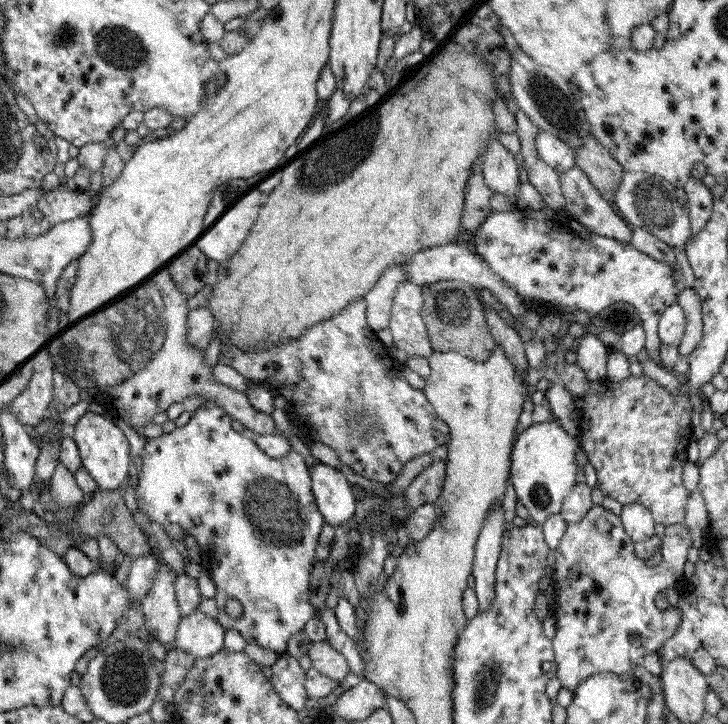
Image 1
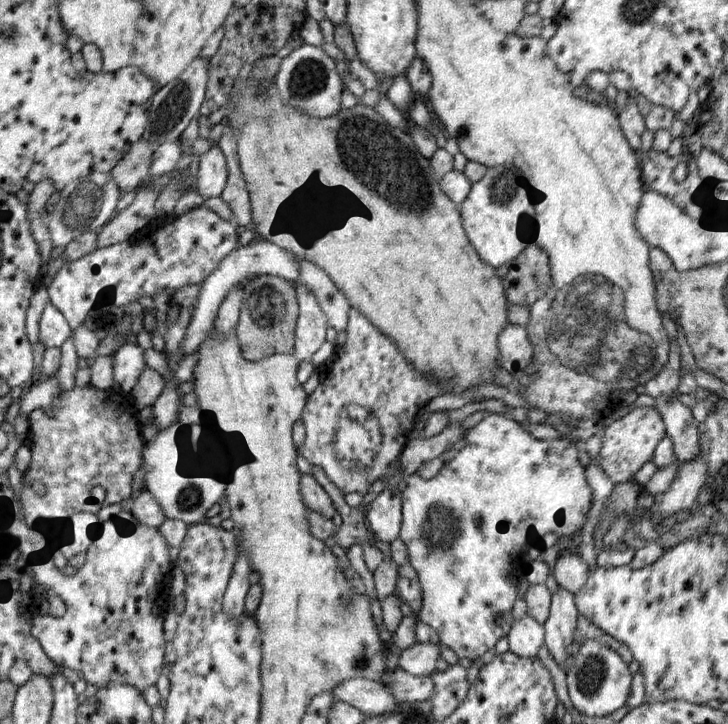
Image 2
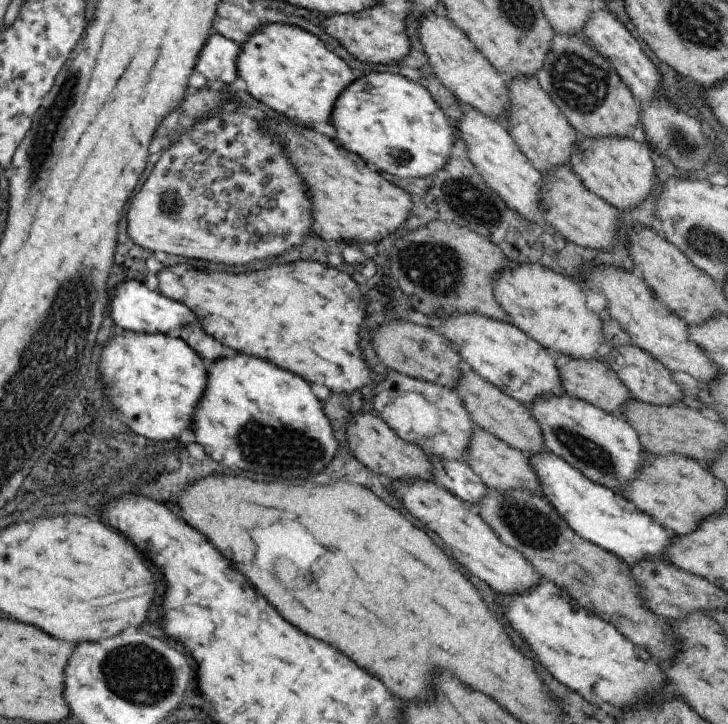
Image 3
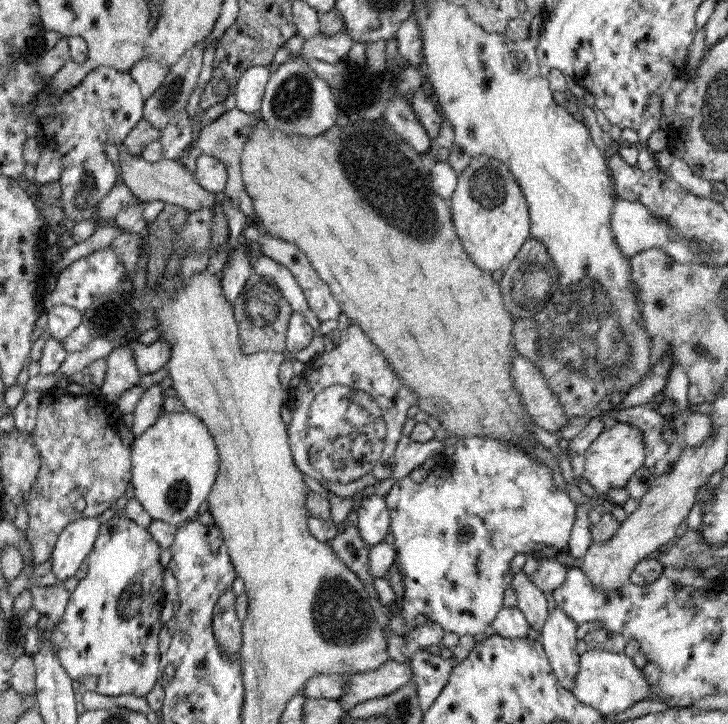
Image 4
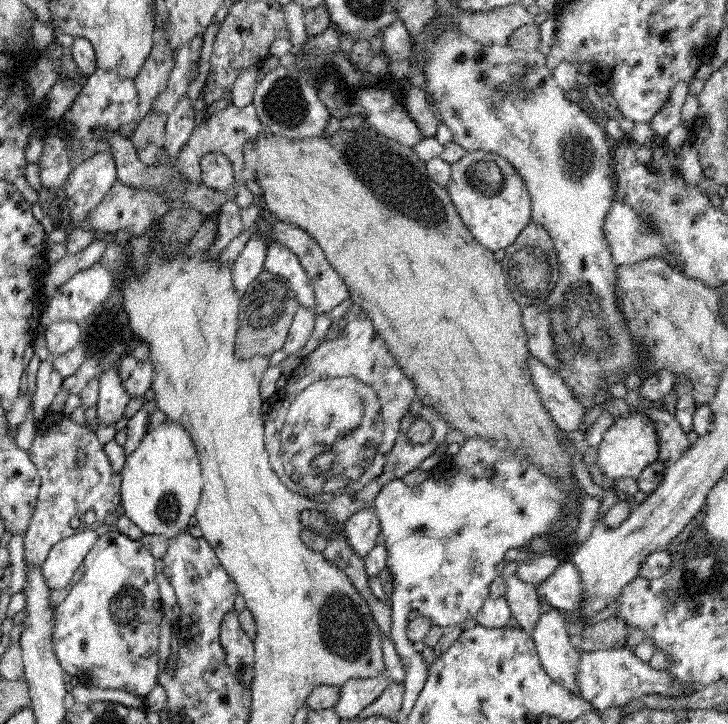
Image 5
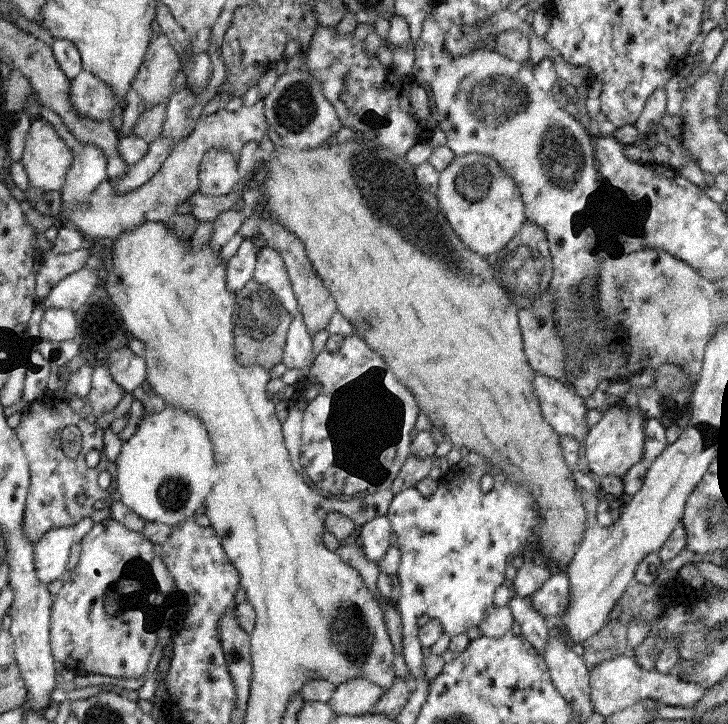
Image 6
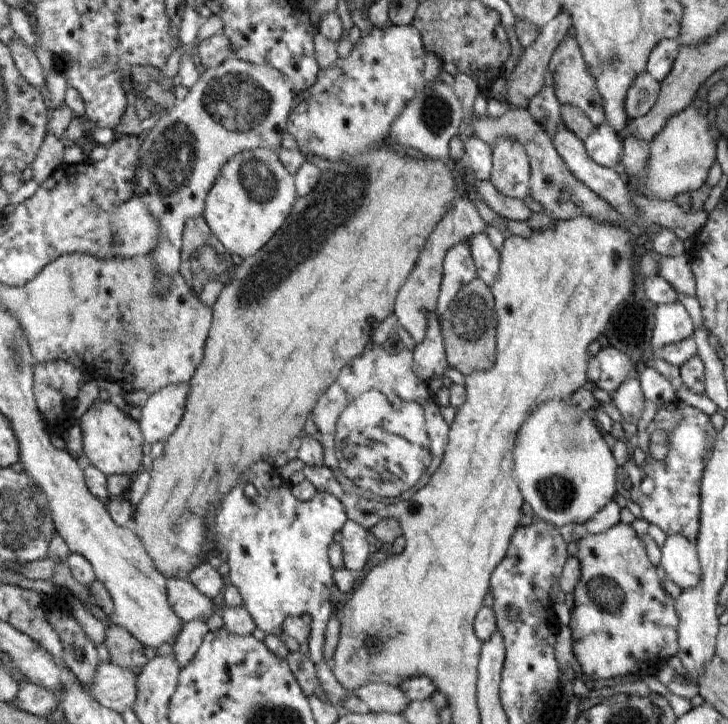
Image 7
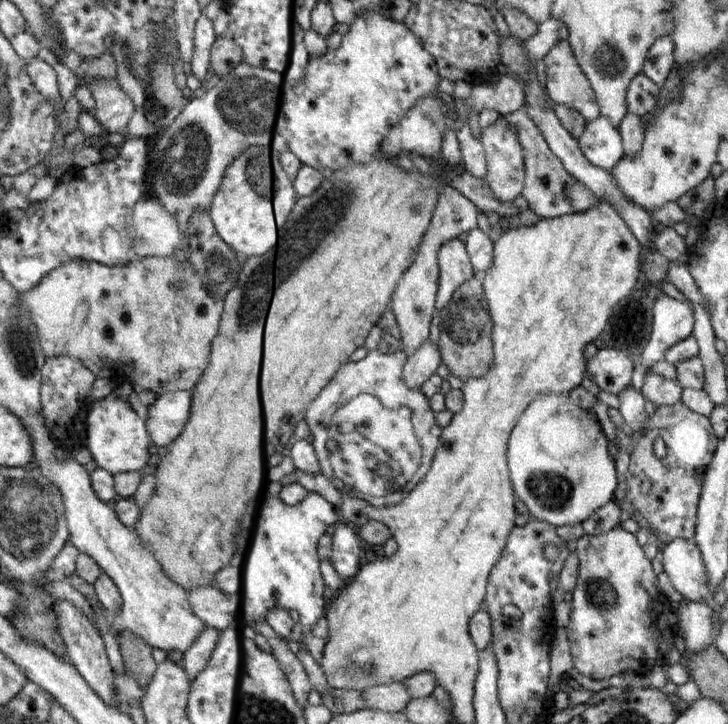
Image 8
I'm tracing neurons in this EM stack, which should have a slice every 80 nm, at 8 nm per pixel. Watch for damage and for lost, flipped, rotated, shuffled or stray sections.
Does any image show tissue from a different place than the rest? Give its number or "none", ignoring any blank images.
3

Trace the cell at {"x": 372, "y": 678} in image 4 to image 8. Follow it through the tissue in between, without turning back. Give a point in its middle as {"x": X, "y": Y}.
{"x": 393, "y": 698}

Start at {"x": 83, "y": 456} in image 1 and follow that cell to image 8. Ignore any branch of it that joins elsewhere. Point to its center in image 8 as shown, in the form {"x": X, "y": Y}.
{"x": 118, "y": 439}

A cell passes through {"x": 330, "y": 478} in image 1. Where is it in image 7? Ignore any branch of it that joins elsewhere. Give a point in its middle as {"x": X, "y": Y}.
{"x": 355, "y": 544}

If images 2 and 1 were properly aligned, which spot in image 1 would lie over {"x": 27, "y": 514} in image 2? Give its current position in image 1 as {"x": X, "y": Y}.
{"x": 691, "y": 505}

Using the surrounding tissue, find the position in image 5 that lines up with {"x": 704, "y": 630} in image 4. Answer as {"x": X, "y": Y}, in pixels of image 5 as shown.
{"x": 710, "y": 622}

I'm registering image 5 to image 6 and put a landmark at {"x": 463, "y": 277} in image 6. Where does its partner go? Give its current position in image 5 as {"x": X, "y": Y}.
{"x": 470, "y": 267}

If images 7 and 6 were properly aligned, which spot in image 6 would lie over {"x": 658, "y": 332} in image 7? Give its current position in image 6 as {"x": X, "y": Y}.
{"x": 69, "y": 332}

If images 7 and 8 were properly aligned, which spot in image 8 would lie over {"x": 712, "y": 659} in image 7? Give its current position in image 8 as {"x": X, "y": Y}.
{"x": 709, "y": 659}

